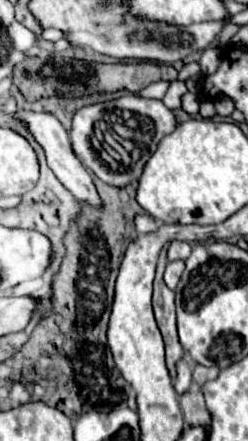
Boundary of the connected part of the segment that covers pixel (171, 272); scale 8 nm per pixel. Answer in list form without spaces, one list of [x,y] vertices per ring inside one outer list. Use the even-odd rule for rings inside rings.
[[[170,261],[164,271],[164,281],[170,289],[176,289],[176,283],[180,281],[180,275],[184,271],[184,261]]]

